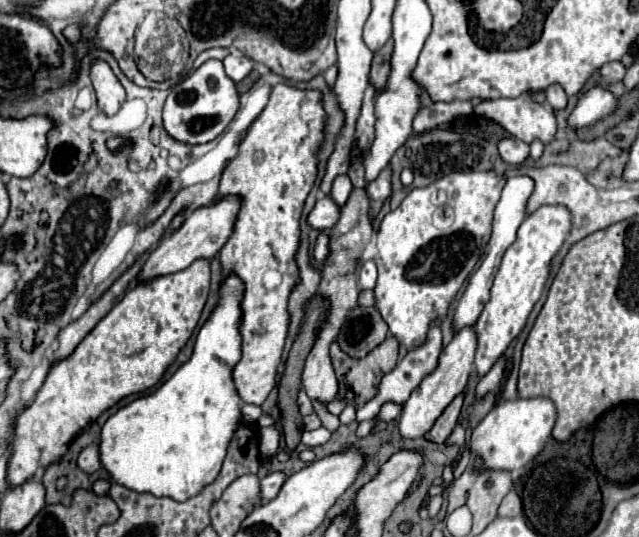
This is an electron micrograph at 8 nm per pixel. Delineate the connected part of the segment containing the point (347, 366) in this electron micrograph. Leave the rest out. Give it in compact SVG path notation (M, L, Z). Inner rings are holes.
M388 337L382 345L378 345L370 355L362 359L354 359L346 355L340 345L334 341L330 345L330 357L334 359L334 371L340 381L340 393L348 399L348 389L352 393L352 403L366 403L378 393L380 379L390 373L398 363L398 339Z

